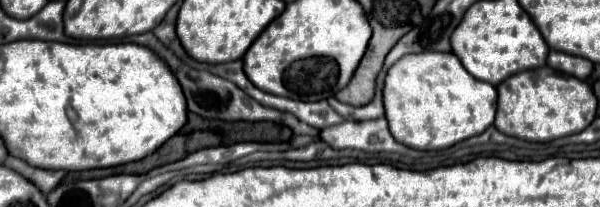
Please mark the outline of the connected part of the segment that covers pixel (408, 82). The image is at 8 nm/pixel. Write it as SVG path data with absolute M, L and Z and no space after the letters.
M451 52L403 56L385 76L383 104L389 130L401 144L415 150L443 150L465 138L483 134L495 118L497 90L473 78Z

